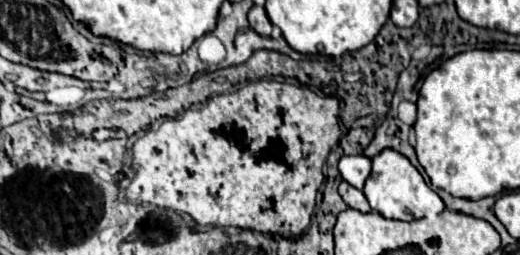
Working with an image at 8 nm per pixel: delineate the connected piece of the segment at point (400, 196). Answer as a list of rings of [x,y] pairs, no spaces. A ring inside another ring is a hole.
[[[382,149],[376,157],[372,157],[372,173],[366,179],[362,191],[370,207],[388,219],[412,221],[432,213],[442,213],[446,209],[438,193],[424,183],[420,171],[402,153],[396,153],[394,149]]]

